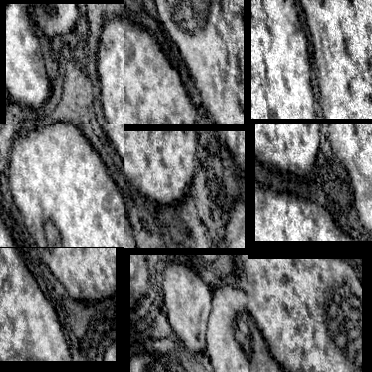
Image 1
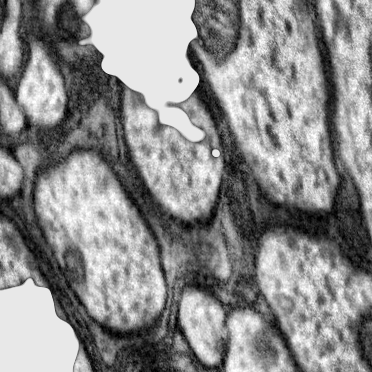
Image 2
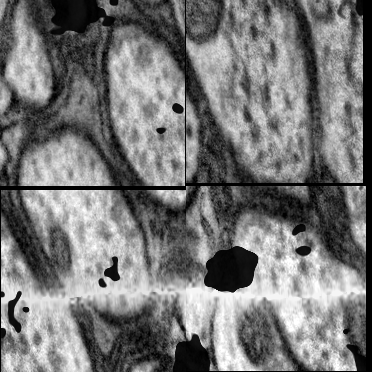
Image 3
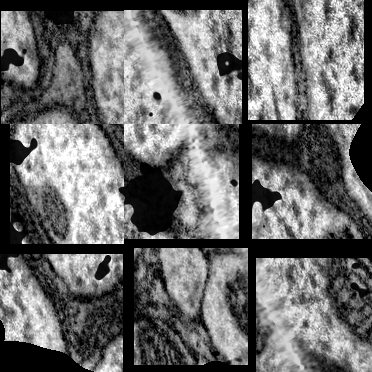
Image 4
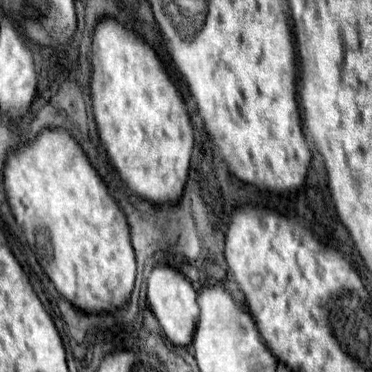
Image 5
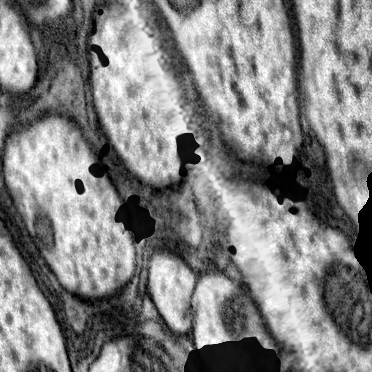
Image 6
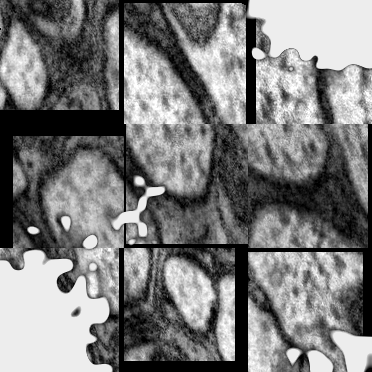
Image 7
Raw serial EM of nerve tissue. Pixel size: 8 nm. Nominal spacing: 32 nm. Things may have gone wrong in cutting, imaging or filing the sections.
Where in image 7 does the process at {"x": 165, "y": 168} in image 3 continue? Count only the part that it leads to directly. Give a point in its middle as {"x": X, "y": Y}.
{"x": 164, "y": 124}

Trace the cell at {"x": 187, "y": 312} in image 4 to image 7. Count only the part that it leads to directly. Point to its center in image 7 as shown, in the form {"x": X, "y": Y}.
{"x": 190, "y": 288}

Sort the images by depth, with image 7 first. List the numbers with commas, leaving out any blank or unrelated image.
7, 5, 2, 6, 3, 1, 4

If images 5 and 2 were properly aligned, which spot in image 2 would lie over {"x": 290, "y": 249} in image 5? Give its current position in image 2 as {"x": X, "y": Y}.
{"x": 320, "y": 272}

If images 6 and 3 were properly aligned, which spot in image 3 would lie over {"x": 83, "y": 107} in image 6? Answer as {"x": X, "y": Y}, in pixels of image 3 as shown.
{"x": 99, "y": 126}

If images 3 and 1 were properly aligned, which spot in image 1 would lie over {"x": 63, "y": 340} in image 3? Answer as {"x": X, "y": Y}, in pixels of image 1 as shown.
{"x": 37, "y": 325}

